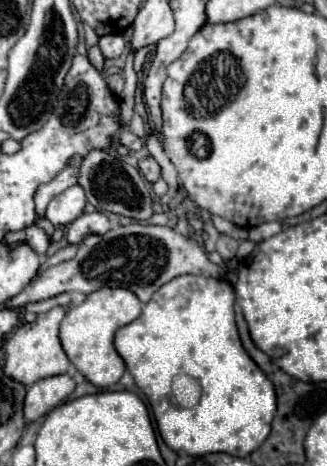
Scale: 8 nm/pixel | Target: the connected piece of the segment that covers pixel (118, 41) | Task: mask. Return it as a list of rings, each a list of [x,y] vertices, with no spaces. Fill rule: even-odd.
[[[110,33],[110,35],[104,35],[100,37],[100,51],[104,55],[104,59],[118,59],[124,49],[126,49],[126,41],[120,33]]]

